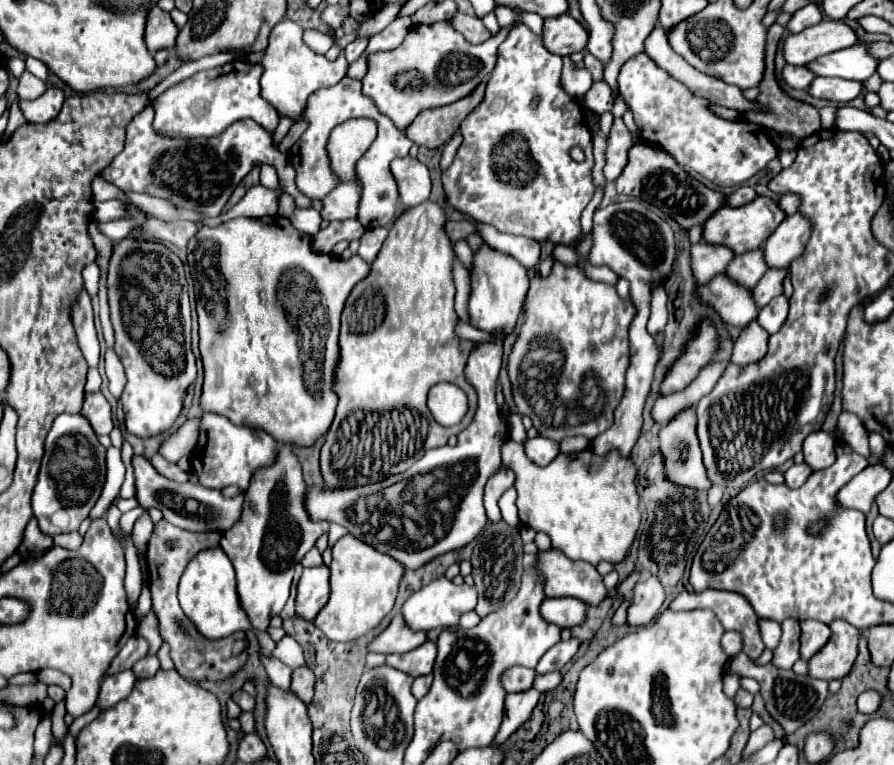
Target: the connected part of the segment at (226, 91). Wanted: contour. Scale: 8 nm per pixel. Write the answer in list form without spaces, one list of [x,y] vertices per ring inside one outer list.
[[[232,60],[224,66],[198,72],[188,78],[188,82],[178,84],[180,88],[168,88],[160,94],[154,102],[154,130],[160,136],[174,136],[174,138],[200,138],[200,136],[218,136],[222,134],[232,122],[252,118],[264,130],[274,132],[280,118],[276,110],[260,96],[260,64],[252,64],[248,60]]]

